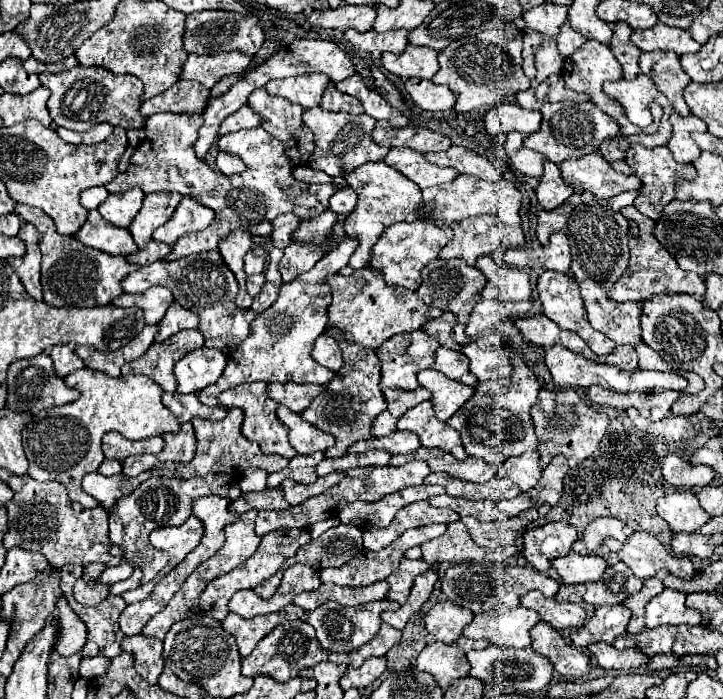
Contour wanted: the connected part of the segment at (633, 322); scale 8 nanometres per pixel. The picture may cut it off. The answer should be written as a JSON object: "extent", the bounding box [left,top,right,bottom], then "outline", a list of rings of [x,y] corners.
{"extent":[566,200,642,346],"outline":[[[592,200],[572,210],[566,226],[566,236],[572,248],[572,274],[580,286],[580,296],[588,312],[588,322],[594,330],[602,332],[616,344],[636,346],[640,338],[640,314],[642,304],[626,302],[614,304],[606,300],[606,292],[622,276],[628,264],[628,222],[620,212],[612,212],[608,200]]]}

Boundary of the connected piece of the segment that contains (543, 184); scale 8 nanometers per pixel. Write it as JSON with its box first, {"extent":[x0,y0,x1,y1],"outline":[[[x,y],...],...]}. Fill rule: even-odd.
{"extent":[536,162,574,210],"outline":[[[544,162],[544,174],[540,178],[540,184],[536,188],[536,196],[538,196],[538,204],[544,210],[554,210],[558,208],[566,198],[570,198],[574,194],[574,188],[566,186],[566,182],[560,176],[560,170],[556,164]]]}

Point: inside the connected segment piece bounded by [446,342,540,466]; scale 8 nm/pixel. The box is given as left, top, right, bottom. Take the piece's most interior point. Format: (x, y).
(495, 424)

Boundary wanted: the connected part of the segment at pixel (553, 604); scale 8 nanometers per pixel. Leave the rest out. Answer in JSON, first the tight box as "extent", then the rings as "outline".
{"extent":[520,590,586,630],"outline":[[[538,590],[524,594],[520,598],[520,604],[524,608],[536,610],[540,614],[540,620],[552,626],[554,630],[576,628],[586,620],[586,610],[582,606],[570,602],[558,602],[556,598],[546,598]]]}

